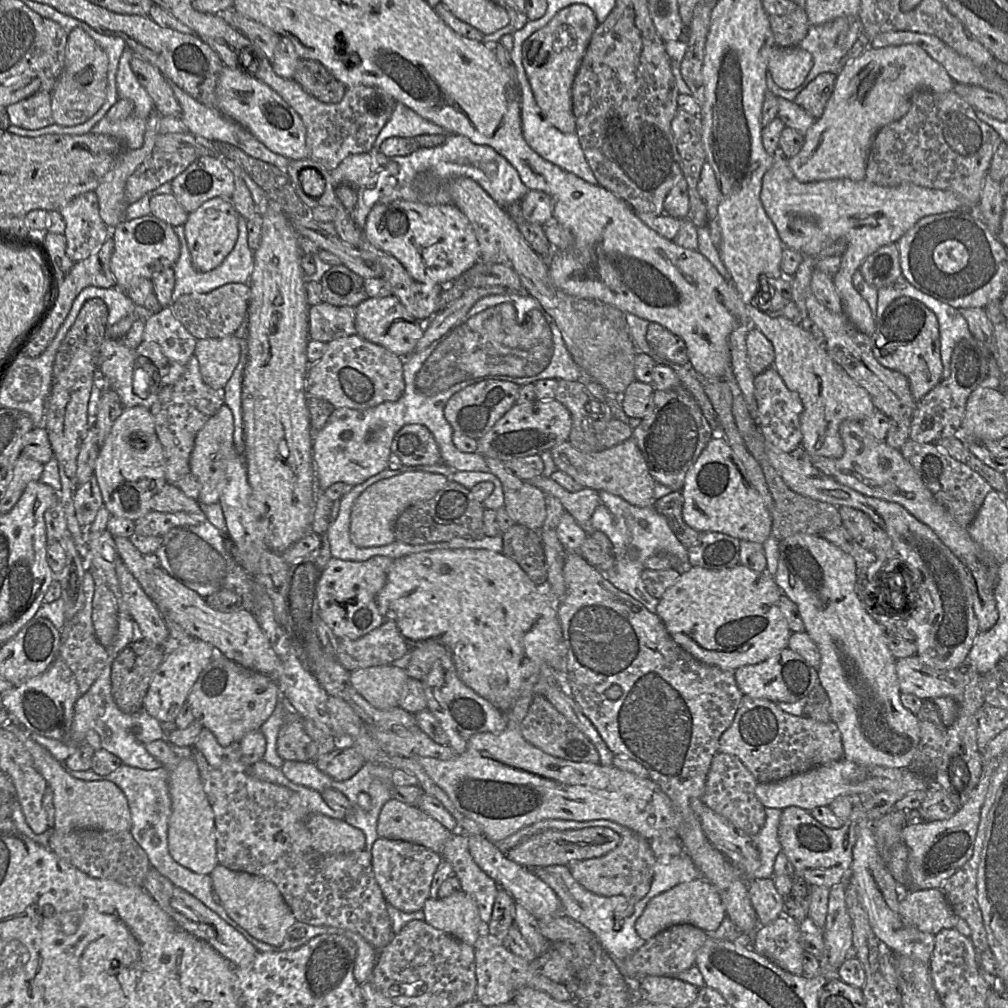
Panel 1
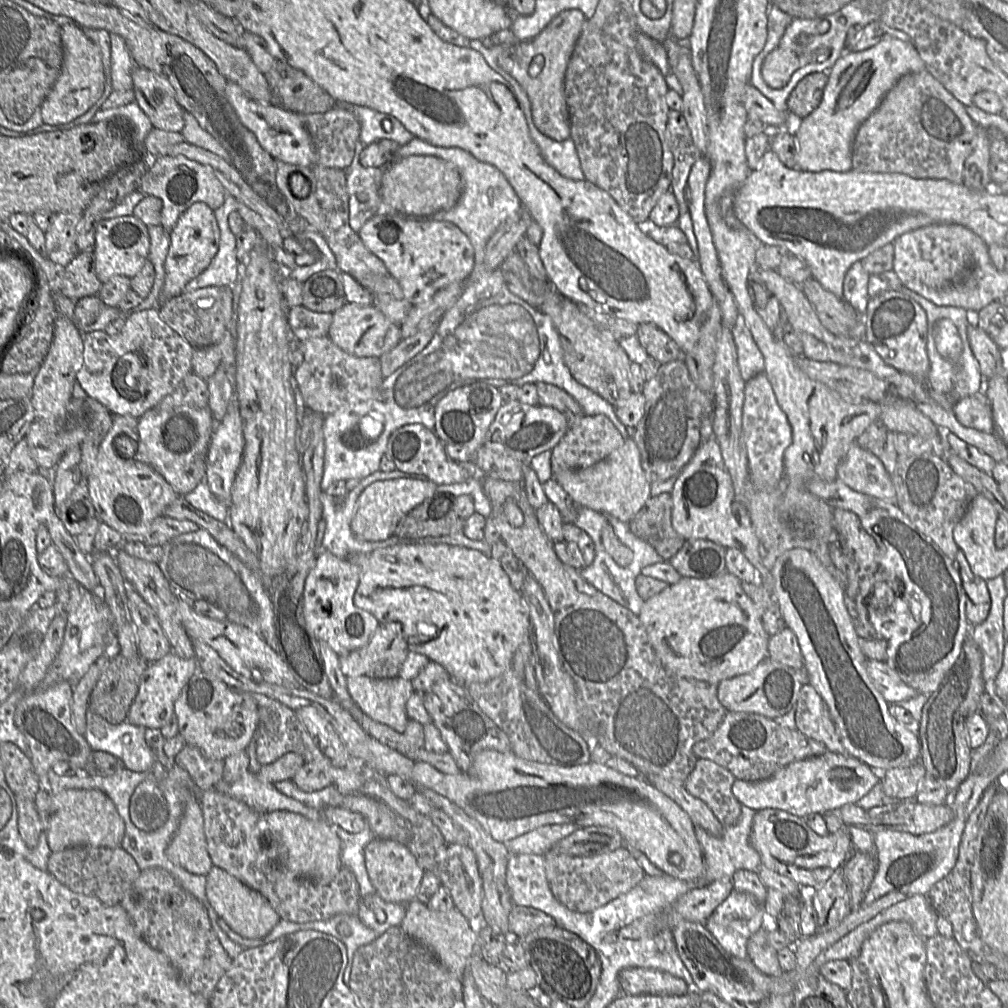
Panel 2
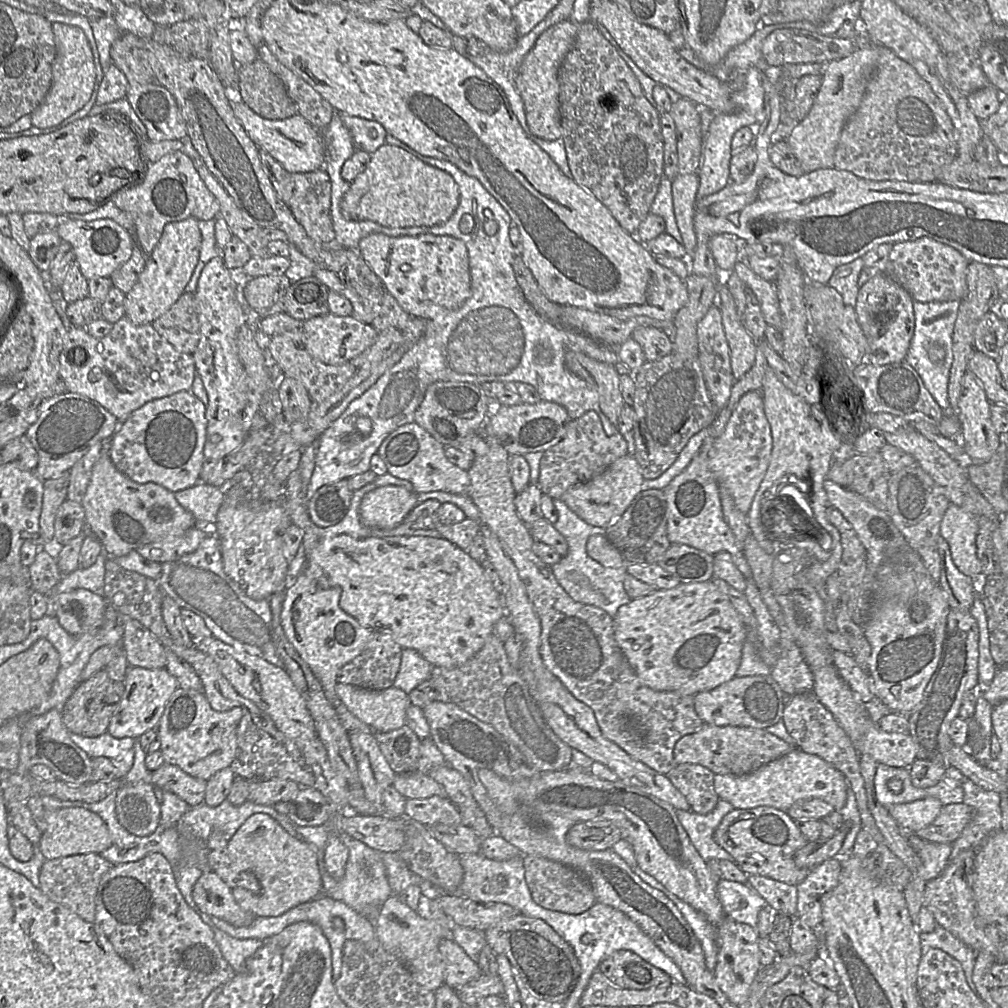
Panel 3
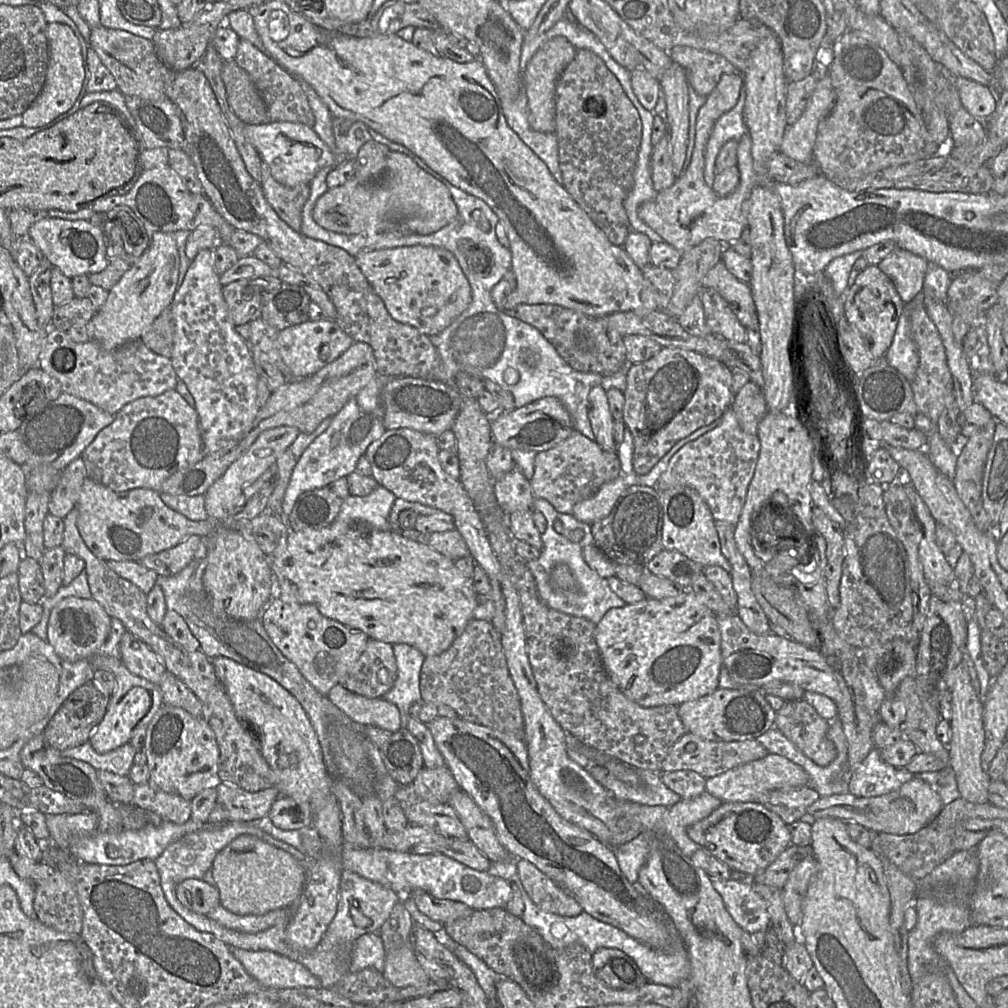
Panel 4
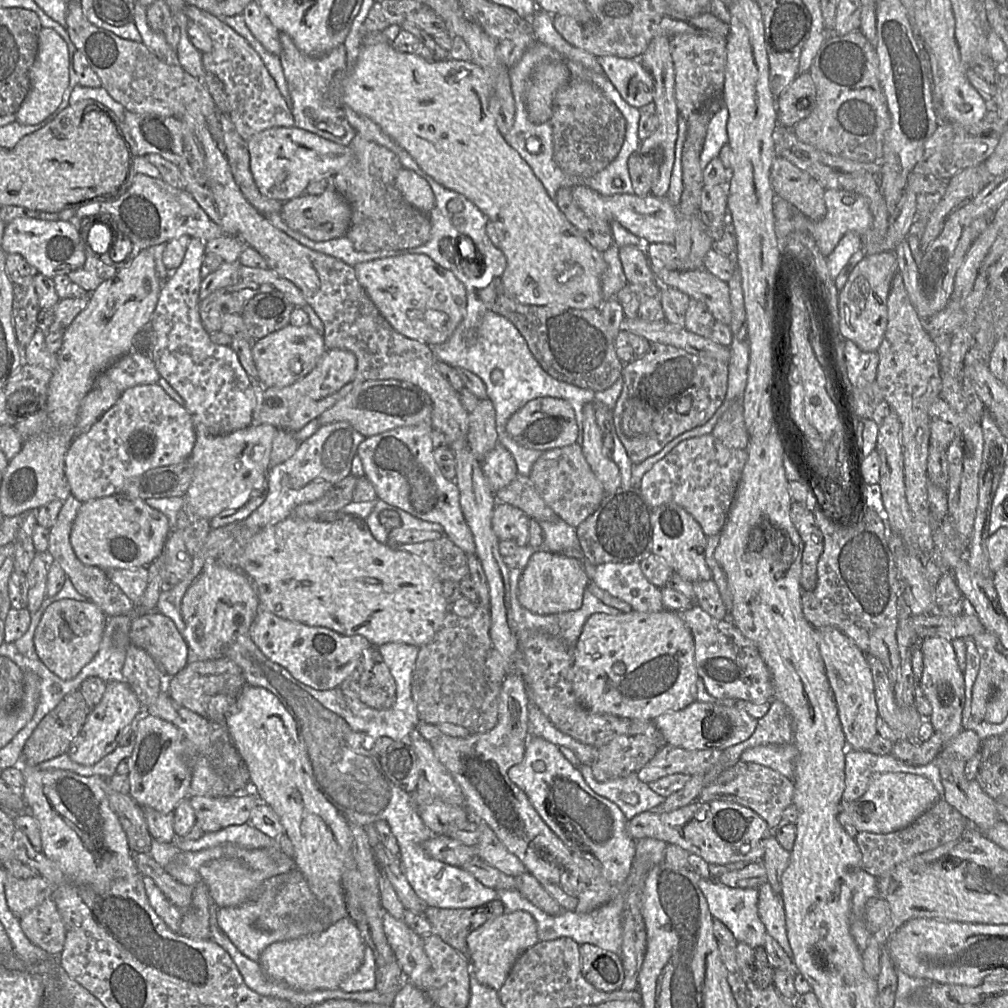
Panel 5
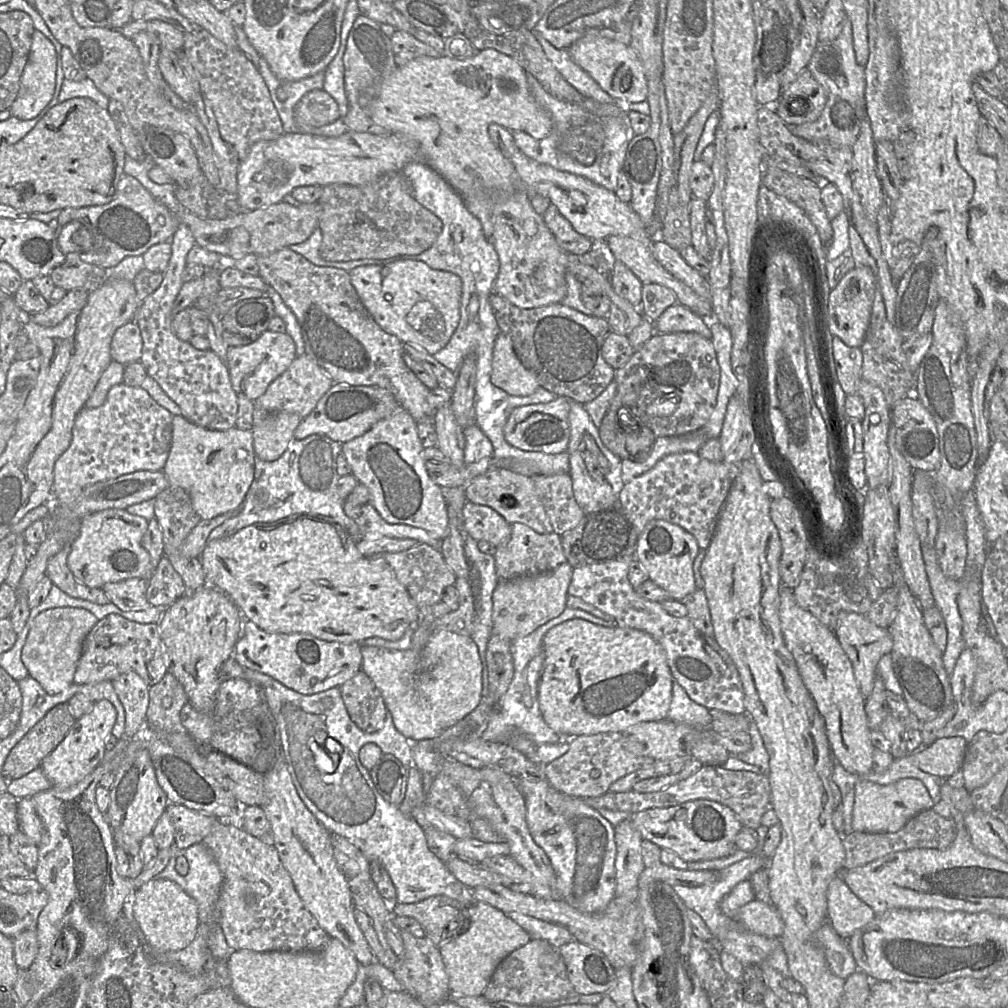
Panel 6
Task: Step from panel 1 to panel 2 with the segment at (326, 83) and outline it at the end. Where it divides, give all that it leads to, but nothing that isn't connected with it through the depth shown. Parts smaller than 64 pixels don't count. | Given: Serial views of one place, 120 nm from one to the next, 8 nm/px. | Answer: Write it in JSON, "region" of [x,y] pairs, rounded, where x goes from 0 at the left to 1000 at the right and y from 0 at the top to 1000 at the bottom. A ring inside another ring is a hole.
{"region":[[[274,61],[263,76],[269,88],[271,104],[277,104],[286,110],[295,113],[322,112],[330,108],[334,101],[301,70],[283,62]]]}

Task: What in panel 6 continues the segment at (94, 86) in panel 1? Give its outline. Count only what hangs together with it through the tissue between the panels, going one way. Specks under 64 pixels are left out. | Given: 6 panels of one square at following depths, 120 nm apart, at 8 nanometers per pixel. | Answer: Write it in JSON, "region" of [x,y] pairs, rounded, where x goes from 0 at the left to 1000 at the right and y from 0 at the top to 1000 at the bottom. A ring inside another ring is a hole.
{"region":[[[35,30],[20,77],[20,89],[9,107],[12,115],[33,118],[48,104],[55,90],[57,61],[55,46],[43,33]]]}

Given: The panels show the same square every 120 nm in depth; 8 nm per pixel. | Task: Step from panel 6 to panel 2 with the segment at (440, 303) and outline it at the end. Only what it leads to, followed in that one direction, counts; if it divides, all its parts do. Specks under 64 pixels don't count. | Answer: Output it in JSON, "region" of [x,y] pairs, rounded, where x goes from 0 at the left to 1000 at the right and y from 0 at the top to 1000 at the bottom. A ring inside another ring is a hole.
{"region":[[[381,211],[364,218],[355,232],[362,245],[380,259],[386,272],[395,279],[409,304],[424,300],[432,291],[448,281],[461,280],[471,263],[470,246],[465,236],[446,220],[416,219],[393,211]]]}

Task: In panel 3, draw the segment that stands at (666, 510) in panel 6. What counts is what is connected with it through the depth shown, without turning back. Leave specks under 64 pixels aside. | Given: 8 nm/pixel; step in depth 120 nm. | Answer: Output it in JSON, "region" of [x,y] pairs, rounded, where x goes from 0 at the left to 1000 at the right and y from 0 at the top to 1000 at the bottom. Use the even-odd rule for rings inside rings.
{"region":[[[755,387],[740,390],[731,400],[720,421],[719,427],[701,448],[701,464],[713,481],[721,485],[730,504],[741,510],[747,495],[761,468],[767,436],[764,421],[758,409]]]}

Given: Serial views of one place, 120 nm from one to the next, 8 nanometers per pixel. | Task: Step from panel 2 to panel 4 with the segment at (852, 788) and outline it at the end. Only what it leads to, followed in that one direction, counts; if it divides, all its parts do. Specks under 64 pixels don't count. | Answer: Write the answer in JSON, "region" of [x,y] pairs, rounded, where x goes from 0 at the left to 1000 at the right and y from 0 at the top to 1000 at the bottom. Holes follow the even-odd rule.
{"region":[[[762,749],[709,771],[700,773],[700,785],[716,797],[751,797],[755,789],[767,785],[789,781],[799,781],[804,777],[802,767],[793,759],[774,749]]]}

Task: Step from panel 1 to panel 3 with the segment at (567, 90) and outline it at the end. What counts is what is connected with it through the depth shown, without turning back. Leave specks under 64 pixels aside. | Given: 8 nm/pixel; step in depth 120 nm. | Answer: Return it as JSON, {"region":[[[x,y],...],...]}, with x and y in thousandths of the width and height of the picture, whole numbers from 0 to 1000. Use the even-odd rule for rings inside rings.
{"region":[[[565,19],[545,27],[534,37],[512,74],[512,85],[520,100],[524,127],[529,134],[540,139],[550,140],[558,136],[554,70],[572,37],[573,29],[574,25]]]}

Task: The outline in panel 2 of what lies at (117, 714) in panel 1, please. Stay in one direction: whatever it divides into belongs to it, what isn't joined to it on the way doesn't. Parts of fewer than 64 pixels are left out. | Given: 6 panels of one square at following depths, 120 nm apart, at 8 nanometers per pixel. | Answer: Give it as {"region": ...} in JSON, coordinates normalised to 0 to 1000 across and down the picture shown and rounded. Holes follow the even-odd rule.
{"region":[[[88,702],[86,704],[86,722],[83,727],[83,732],[86,734],[91,745],[107,746],[122,756],[122,760],[127,764],[134,766],[148,766],[155,757],[154,746],[144,733],[145,722],[136,720],[122,715],[117,718],[109,718],[101,711],[92,707]],[[97,721],[103,721],[105,728],[101,730],[98,727]]]}

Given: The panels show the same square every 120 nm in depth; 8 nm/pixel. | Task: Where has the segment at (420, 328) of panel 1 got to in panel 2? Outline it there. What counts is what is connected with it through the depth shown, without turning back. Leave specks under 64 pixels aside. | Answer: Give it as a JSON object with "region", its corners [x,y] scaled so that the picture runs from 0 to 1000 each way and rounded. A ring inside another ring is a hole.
{"region":[[[343,301],[330,311],[324,334],[348,352],[374,355],[390,346],[400,336],[397,321],[389,319],[371,303],[353,301]]]}

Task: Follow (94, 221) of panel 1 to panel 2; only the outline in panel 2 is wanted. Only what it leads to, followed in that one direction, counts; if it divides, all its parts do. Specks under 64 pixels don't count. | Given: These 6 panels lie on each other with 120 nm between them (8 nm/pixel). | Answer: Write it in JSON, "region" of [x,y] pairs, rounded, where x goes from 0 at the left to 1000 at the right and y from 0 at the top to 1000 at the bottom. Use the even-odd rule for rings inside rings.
{"region":[[[58,211],[52,223],[45,229],[45,249],[50,259],[63,265],[78,251],[75,236],[76,223],[82,211]]]}

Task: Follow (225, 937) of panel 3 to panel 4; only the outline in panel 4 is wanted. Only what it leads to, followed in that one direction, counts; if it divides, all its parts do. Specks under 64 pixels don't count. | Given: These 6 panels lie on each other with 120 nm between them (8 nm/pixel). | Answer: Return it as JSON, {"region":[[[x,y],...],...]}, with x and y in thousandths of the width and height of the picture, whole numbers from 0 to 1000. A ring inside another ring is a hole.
{"region":[[[226,938],[243,963],[262,979],[314,980],[315,972],[298,955],[269,943],[247,943]]]}

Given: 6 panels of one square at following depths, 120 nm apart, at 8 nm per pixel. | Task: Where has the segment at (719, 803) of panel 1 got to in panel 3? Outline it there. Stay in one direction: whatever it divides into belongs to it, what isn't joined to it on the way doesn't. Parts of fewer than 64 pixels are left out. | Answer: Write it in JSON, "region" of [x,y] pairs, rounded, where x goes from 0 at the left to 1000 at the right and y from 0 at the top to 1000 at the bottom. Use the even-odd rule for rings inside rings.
{"region":[[[676,758],[661,770],[692,808],[706,806],[714,792],[708,783],[709,767],[692,758]]]}

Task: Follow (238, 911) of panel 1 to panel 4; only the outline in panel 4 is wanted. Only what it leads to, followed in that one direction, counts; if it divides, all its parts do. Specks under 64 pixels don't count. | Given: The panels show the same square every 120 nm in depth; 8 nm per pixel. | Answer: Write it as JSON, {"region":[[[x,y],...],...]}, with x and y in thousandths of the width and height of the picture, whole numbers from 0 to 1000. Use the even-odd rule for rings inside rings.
{"region":[[[200,872],[181,874],[175,879],[174,888],[186,902],[204,909],[209,903],[218,899],[215,880],[202,875]]]}

